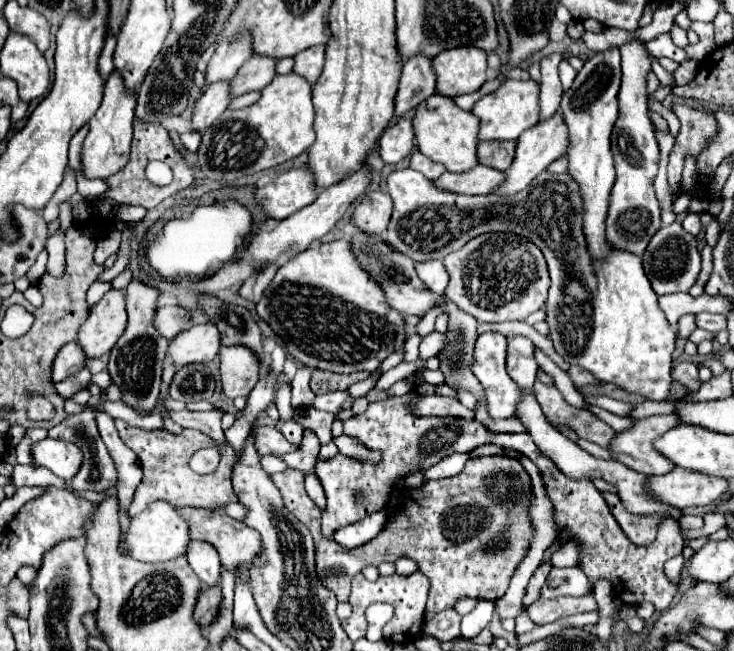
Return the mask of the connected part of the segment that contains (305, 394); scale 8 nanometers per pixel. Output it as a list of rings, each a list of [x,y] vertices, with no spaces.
[[[302,366],[302,368],[298,368],[298,372],[296,372],[294,380],[292,380],[292,406],[294,408],[310,406],[312,400],[314,400],[314,392],[308,386],[310,374],[312,374],[312,368]]]

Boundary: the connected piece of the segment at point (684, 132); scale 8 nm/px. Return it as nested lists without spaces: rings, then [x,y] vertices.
[[[674,106],[674,114],[680,118],[680,134],[676,138],[676,144],[670,152],[668,168],[682,168],[684,158],[692,154],[694,158],[704,150],[710,136],[716,132],[716,120],[712,114],[698,112],[690,106]]]

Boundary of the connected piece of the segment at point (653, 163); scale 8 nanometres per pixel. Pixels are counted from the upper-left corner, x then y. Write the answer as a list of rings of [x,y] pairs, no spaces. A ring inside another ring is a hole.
[[[632,40],[620,48],[622,54],[622,84],[618,90],[618,120],[612,130],[612,154],[616,164],[616,182],[610,194],[606,218],[606,236],[610,246],[642,256],[652,234],[660,228],[660,202],[652,182],[658,172],[658,142],[646,106],[646,74],[650,72],[648,50],[642,42]]]

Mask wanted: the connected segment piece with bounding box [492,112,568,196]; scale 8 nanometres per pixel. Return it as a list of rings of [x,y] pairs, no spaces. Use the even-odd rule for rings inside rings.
[[[556,112],[552,118],[548,118],[548,122],[536,124],[530,130],[526,130],[516,144],[516,156],[514,162],[510,164],[508,170],[504,170],[504,182],[492,192],[498,196],[512,196],[522,192],[540,172],[544,172],[556,158],[564,156],[564,150],[568,146],[568,128],[564,126],[564,120],[560,118],[560,112]]]

